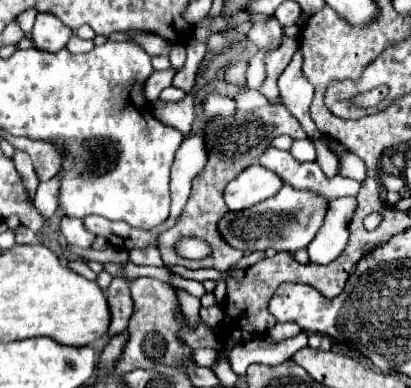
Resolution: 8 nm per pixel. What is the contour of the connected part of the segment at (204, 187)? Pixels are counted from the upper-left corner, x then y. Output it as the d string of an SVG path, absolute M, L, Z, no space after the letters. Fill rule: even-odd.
M269 103L269 105L253 109L253 111L239 111L237 109L229 117L215 117L209 121L209 125L203 131L209 161L207 161L203 173L199 173L193 179L193 189L191 189L189 201L187 201L183 213L179 215L177 223L169 231L165 231L157 237L157 249L161 251L165 265L183 265L189 269L213 267L217 271L225 271L229 265L237 263L243 257L243 251L233 249L229 243L225 243L225 239L219 233L219 221L229 211L225 205L225 199L223 199L223 191L231 179L235 179L245 167L253 165L261 157L261 153L271 145L275 135L277 137L291 135L293 139L305 139L305 131L301 129L299 121L283 105ZM181 235L195 235L195 237L209 241L209 245L213 247L211 257L201 259L201 261L189 261L189 259L177 257L177 253L173 251L173 245L181 239Z

